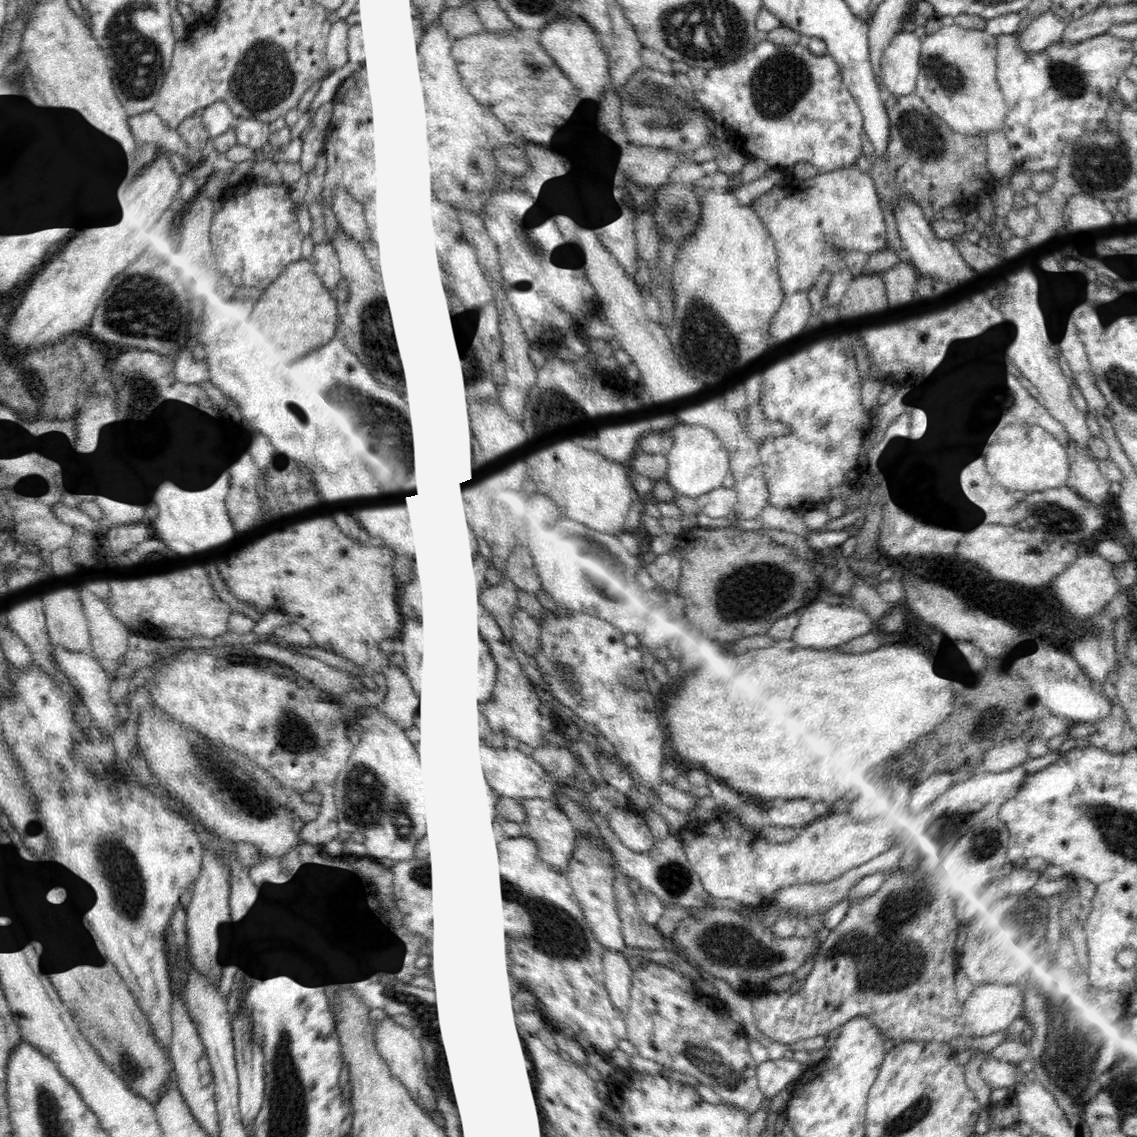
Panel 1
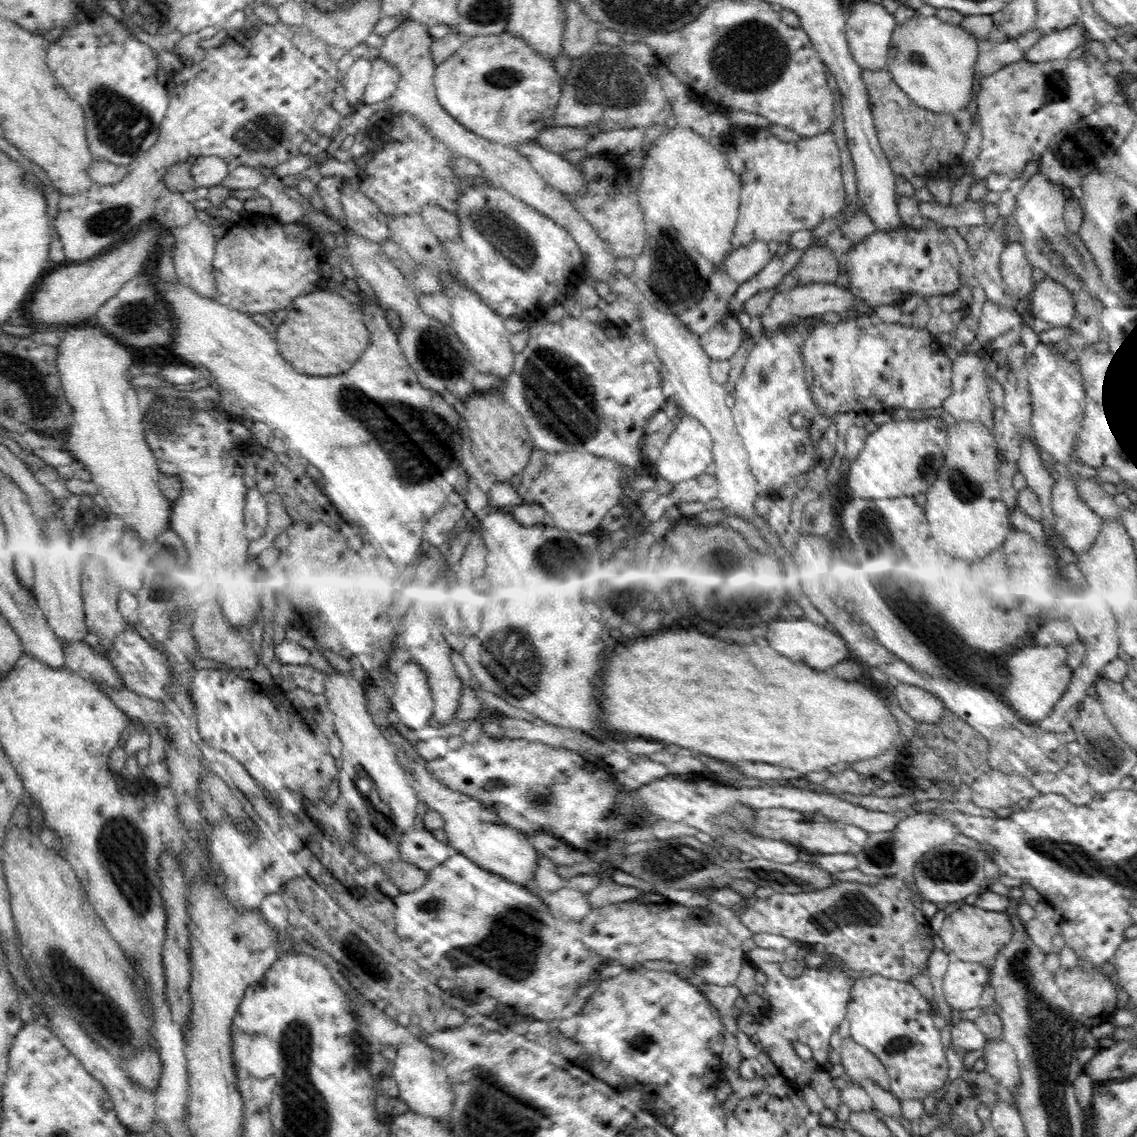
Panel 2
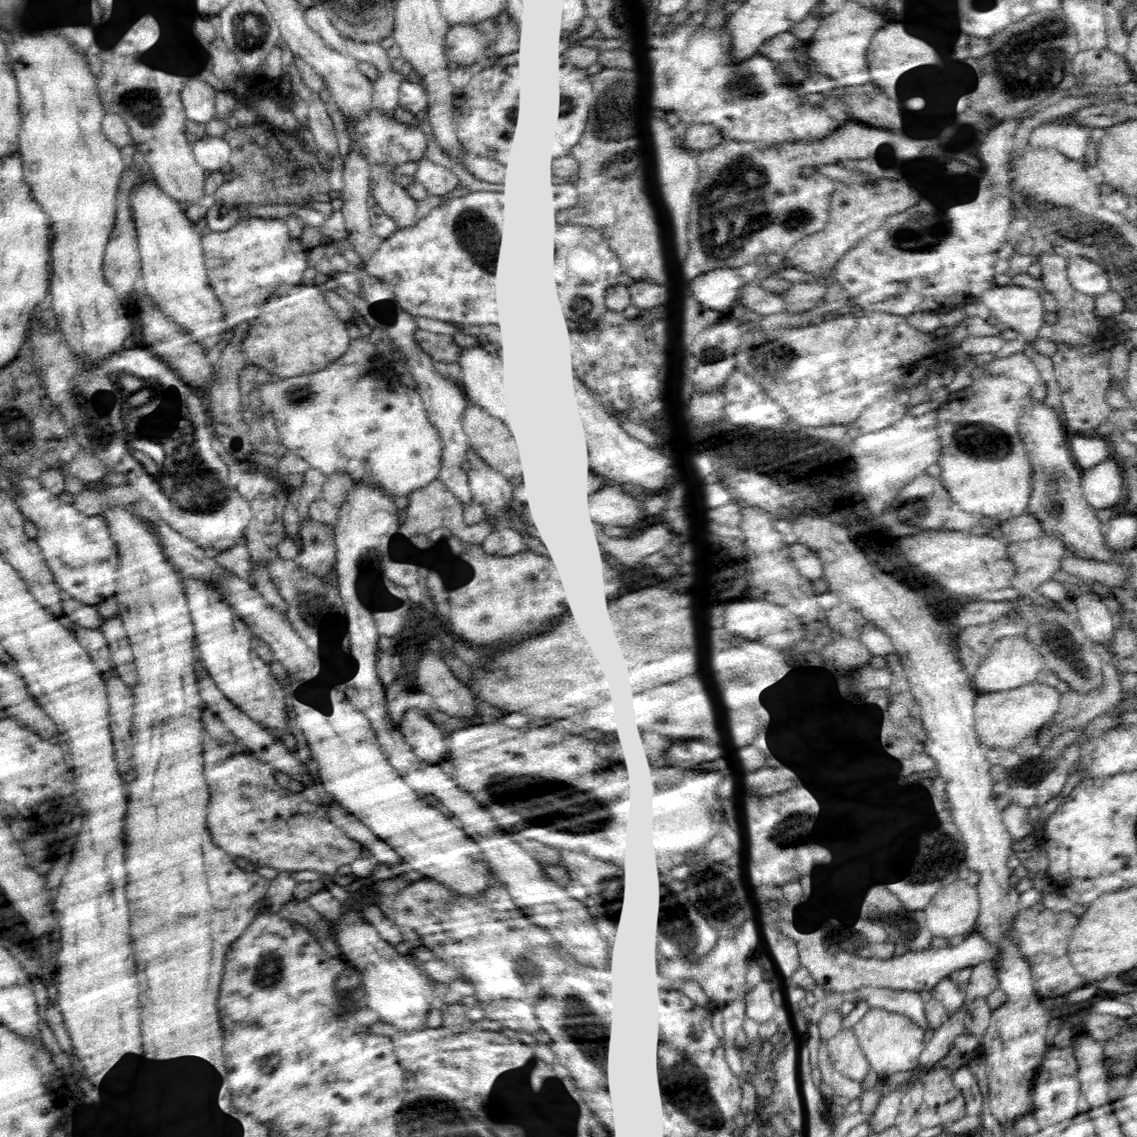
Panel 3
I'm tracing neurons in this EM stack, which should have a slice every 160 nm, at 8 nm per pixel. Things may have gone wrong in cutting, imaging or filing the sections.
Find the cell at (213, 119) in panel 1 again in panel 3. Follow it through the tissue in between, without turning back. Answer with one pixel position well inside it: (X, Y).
(212, 153)

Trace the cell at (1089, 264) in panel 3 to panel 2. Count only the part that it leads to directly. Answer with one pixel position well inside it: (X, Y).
(1048, 301)

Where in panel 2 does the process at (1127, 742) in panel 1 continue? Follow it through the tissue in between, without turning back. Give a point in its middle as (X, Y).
(1071, 782)

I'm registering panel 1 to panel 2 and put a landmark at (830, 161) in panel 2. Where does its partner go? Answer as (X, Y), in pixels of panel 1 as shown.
(860, 193)

